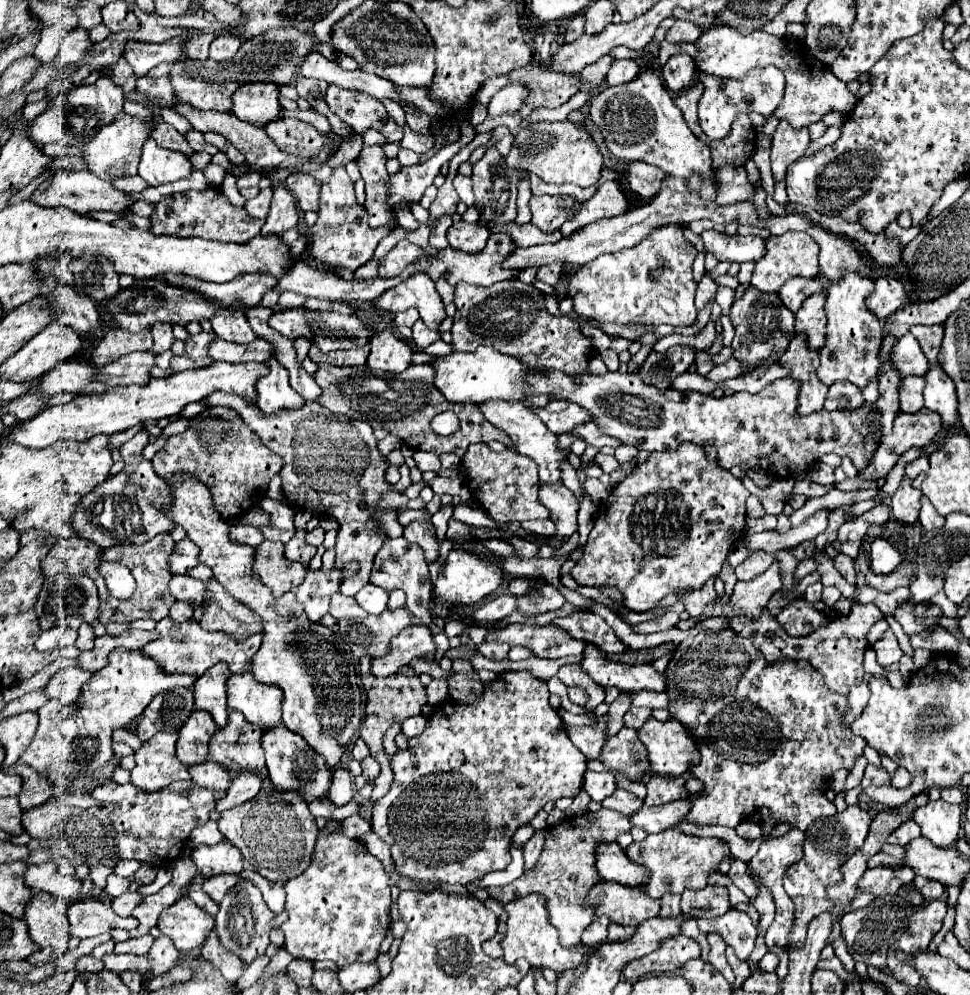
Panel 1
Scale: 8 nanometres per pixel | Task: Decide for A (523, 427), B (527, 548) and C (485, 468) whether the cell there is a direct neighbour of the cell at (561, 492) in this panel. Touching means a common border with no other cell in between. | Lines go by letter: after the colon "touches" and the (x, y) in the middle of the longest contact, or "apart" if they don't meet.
A: touches (551, 485)
B: apart
C: touches (543, 504)

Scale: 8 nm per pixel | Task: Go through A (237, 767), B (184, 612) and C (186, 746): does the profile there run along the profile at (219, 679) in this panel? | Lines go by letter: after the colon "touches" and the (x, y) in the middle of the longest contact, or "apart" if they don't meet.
A: touches (226, 720)
B: apart
C: touches (211, 715)

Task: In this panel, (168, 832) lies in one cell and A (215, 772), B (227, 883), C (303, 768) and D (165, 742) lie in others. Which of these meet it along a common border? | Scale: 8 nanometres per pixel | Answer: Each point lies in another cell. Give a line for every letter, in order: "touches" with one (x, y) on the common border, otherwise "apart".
A: touches (206, 787)
B: apart
C: apart
D: touches (160, 788)

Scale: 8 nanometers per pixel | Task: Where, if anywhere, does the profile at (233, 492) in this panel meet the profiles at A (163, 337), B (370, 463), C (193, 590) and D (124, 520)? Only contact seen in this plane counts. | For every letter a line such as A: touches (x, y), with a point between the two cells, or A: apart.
A: apart
B: touches (263, 442)
C: apart
D: touches (157, 473)

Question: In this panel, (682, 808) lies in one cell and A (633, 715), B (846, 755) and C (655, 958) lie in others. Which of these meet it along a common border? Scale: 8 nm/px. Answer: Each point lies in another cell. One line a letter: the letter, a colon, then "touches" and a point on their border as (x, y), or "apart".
A: apart
B: touches (688, 810)
C: apart

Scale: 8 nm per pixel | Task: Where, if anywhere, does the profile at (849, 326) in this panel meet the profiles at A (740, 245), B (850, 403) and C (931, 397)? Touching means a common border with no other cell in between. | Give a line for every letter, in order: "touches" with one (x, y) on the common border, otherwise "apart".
A: apart
B: touches (846, 380)
C: apart

